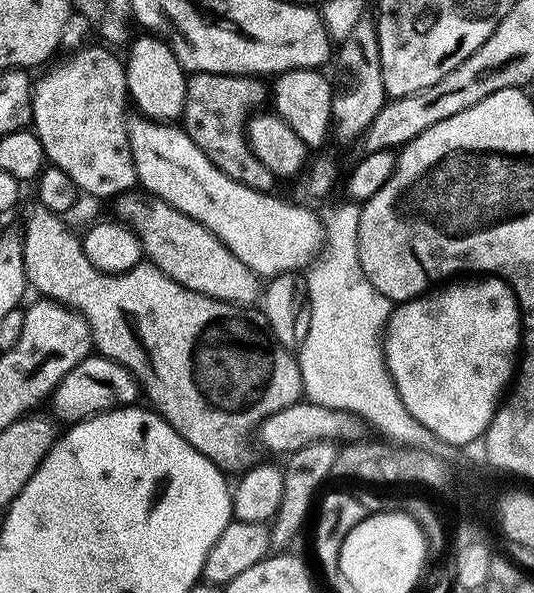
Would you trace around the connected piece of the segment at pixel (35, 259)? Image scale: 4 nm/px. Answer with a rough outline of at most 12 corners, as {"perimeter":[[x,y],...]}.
{"perimeter":[[37,204],[27,283],[223,472],[303,397],[261,309],[123,274]]}

